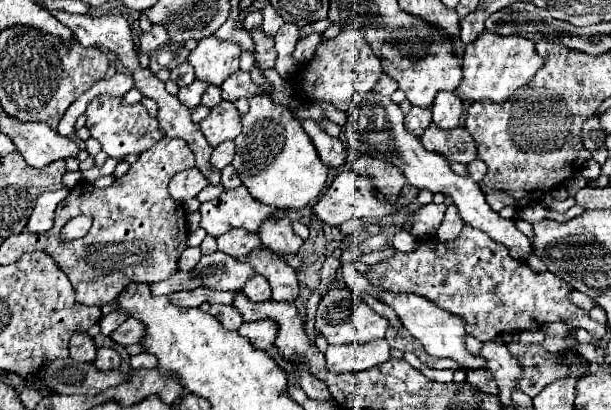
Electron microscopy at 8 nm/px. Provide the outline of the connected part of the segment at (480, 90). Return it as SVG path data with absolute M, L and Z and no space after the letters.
M483 32L475 42L467 44L463 54L463 80L455 90L455 96L469 102L491 100L505 102L511 94L531 82L535 72L543 66L543 58L537 56L535 44L523 36L499 36Z

